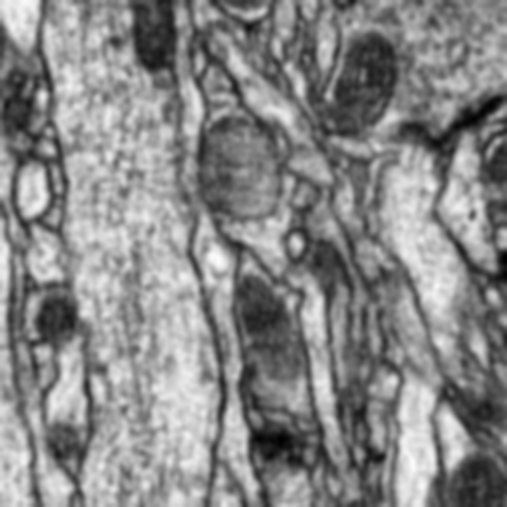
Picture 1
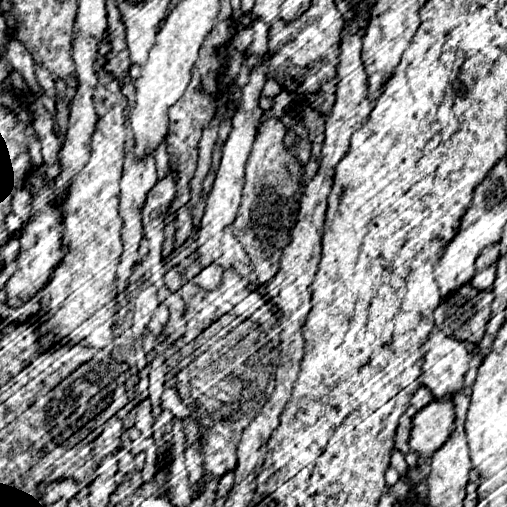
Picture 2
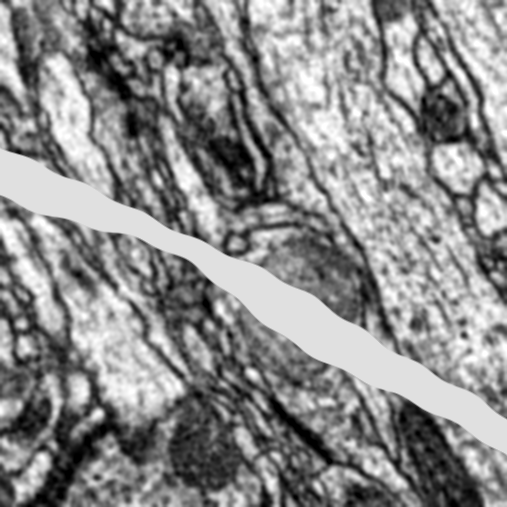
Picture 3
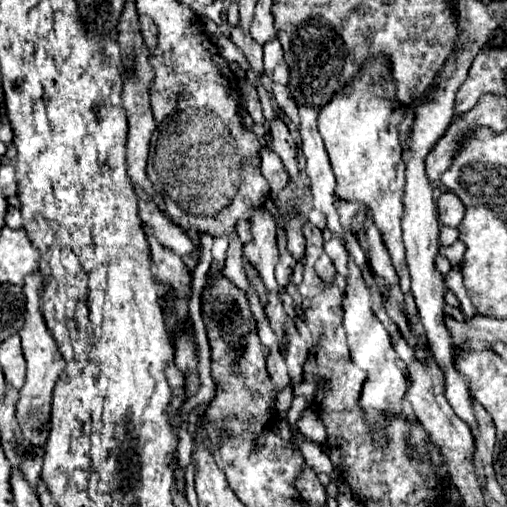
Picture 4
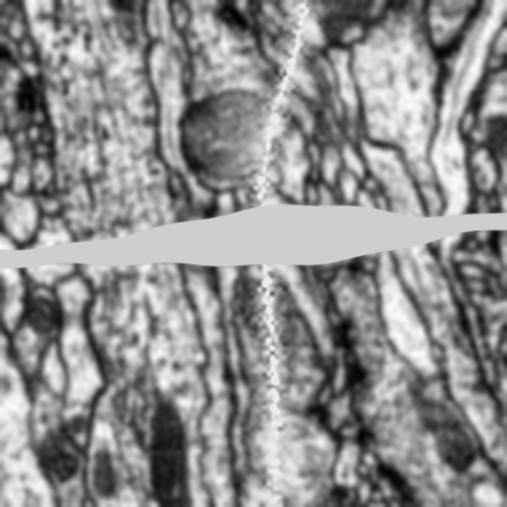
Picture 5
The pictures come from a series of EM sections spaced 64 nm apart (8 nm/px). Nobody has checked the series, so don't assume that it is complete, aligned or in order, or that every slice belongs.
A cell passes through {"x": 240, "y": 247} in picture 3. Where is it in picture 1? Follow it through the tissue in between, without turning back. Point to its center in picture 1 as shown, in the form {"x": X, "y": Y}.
{"x": 297, "y": 241}

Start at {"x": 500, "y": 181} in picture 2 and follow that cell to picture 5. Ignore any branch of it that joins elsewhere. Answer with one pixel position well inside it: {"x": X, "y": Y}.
{"x": 86, "y": 380}

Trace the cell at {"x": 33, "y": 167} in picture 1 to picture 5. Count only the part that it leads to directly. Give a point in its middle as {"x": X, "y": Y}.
{"x": 20, "y": 214}

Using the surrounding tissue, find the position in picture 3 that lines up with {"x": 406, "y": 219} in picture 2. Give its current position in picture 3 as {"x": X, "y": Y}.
{"x": 340, "y": 71}

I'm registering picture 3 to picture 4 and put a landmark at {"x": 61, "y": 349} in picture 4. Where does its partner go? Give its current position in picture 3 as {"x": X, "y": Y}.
{"x": 385, "y": 88}

